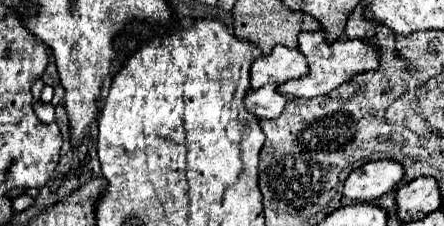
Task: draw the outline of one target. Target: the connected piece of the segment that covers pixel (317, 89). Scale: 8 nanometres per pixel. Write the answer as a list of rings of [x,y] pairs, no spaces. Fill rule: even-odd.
[[[324,30],[302,32],[298,42],[300,42],[298,50],[308,58],[310,74],[300,78],[300,80],[290,80],[290,82],[284,82],[282,86],[278,86],[278,90],[282,94],[292,96],[292,98],[316,98],[316,96],[330,94],[340,84],[348,82],[352,76],[356,76],[360,72],[376,70],[380,66],[380,54],[382,52],[380,52],[380,48],[376,48],[370,42],[366,44],[362,40],[336,40],[332,44],[328,44]]]

